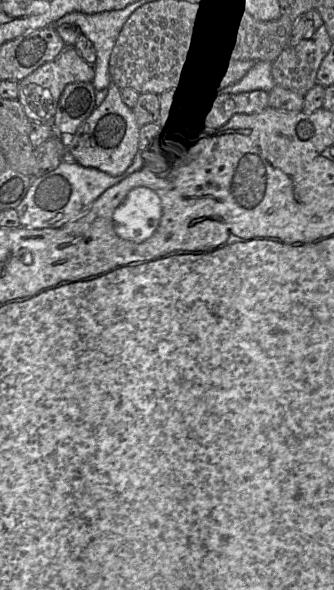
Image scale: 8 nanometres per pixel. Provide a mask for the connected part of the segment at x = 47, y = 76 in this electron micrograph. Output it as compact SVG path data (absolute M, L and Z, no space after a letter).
M68 47L54 60L44 63L18 83L17 100L31 122L51 123L65 86L73 82L92 82L94 76L94 66L87 63L74 47Z

